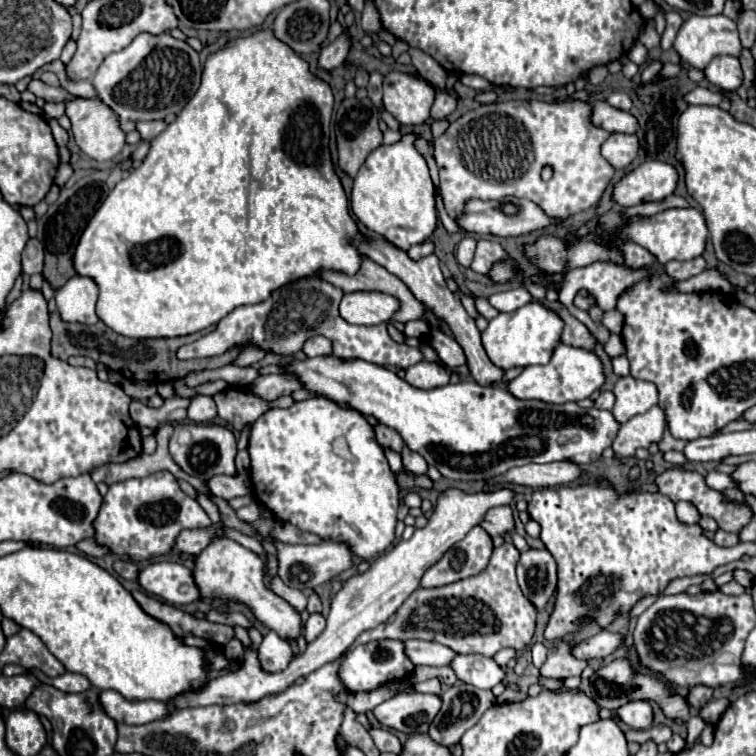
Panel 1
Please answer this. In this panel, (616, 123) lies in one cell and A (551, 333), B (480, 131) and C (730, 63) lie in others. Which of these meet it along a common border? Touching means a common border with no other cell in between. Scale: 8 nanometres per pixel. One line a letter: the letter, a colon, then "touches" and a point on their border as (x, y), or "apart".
A: apart
B: touches (594, 124)
C: apart

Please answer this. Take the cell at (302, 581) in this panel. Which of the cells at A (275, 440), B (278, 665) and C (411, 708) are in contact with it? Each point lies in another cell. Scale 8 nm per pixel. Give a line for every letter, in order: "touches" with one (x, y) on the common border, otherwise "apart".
A: touches (344, 541)
B: apart
C: apart

